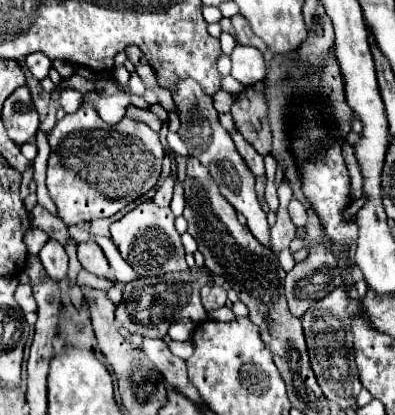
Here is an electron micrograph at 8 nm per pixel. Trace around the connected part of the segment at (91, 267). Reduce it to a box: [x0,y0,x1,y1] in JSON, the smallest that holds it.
[78,241,110,279]

